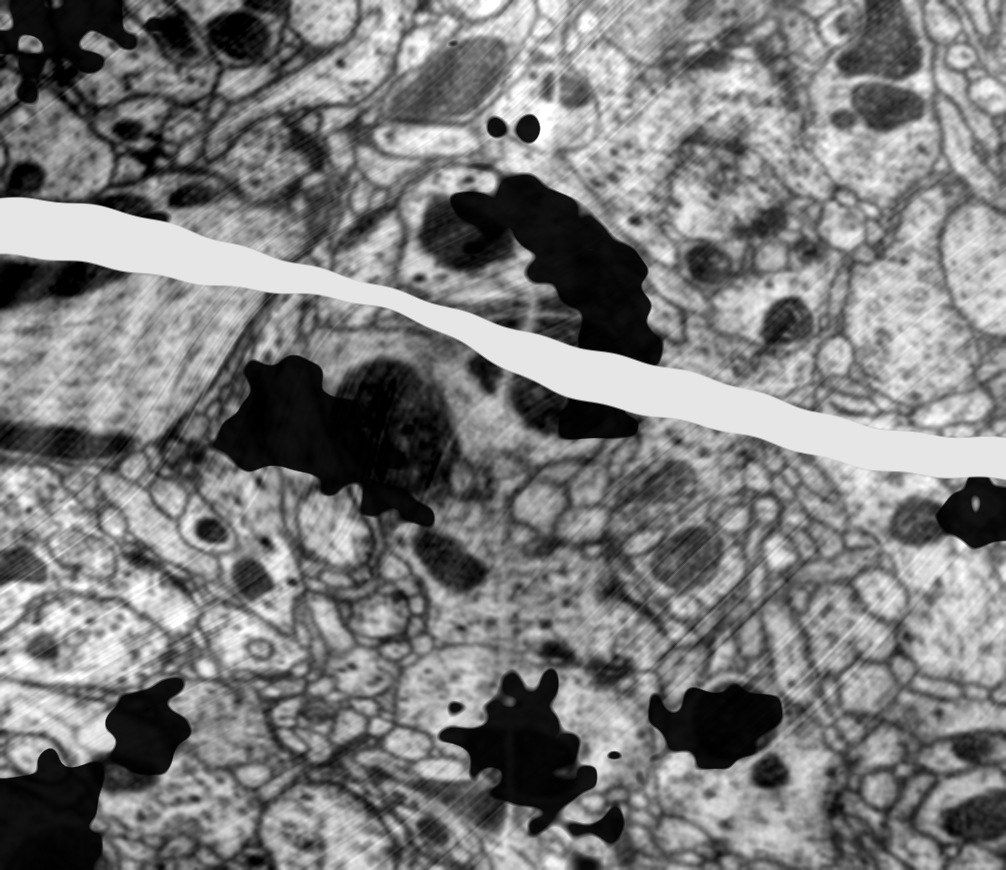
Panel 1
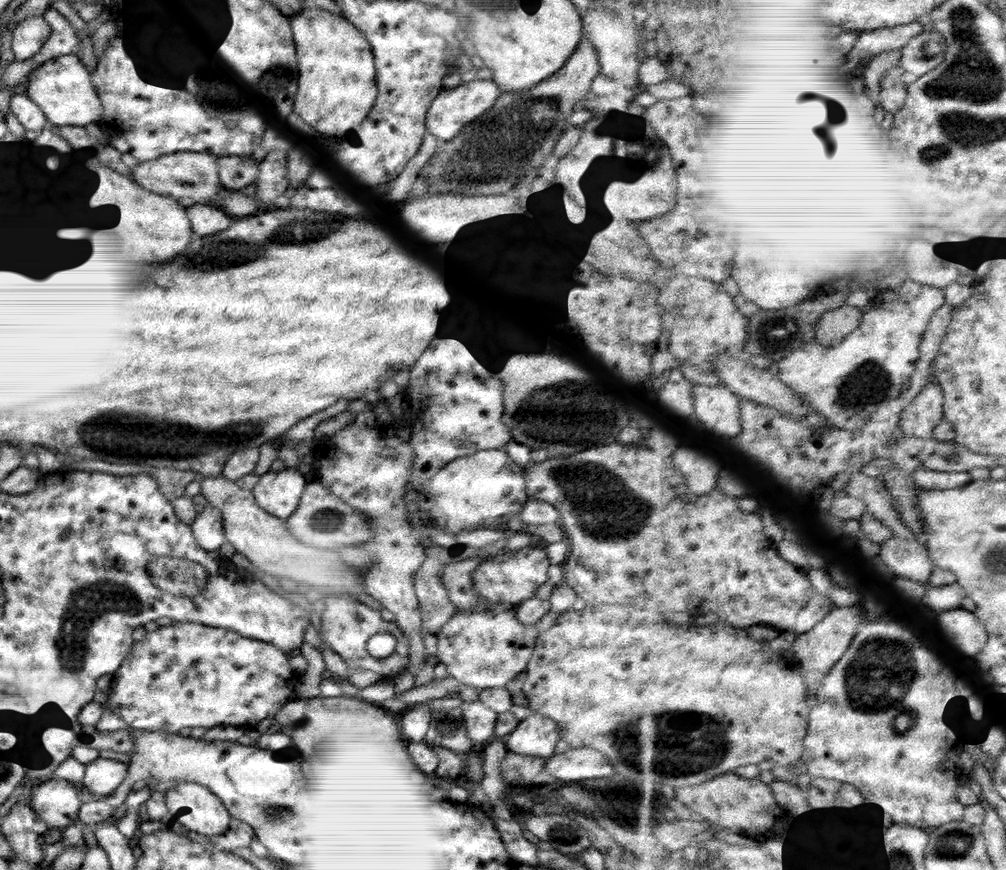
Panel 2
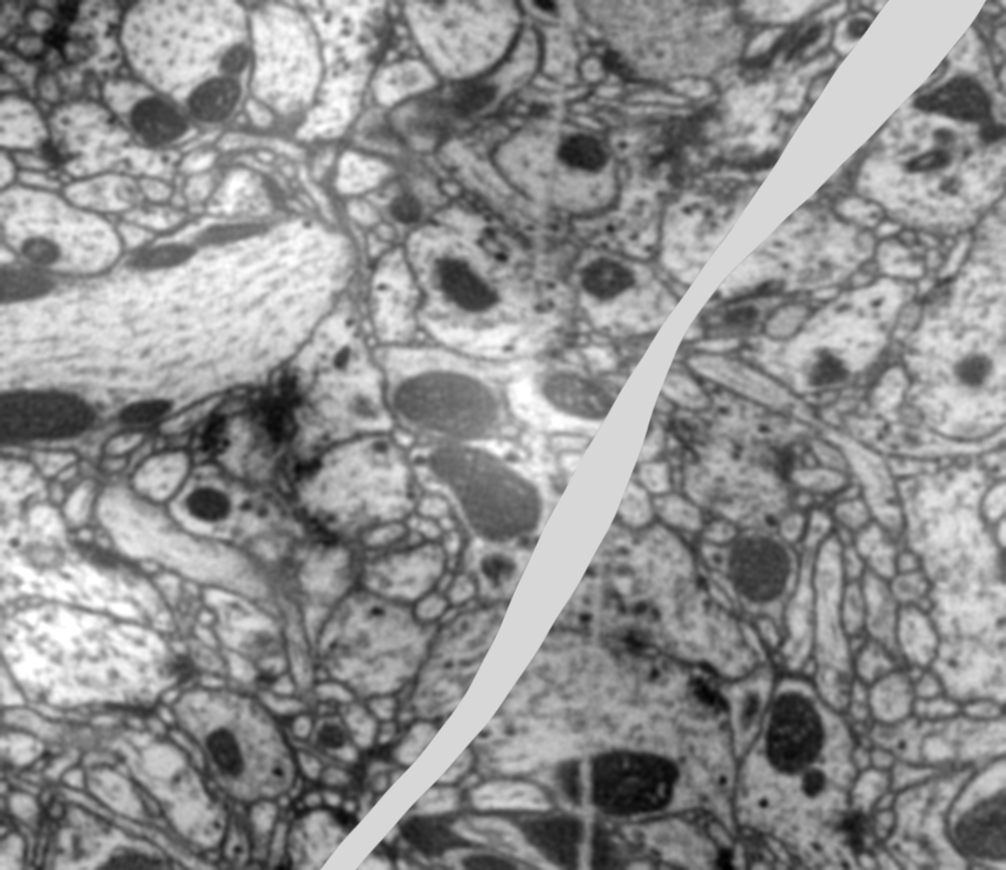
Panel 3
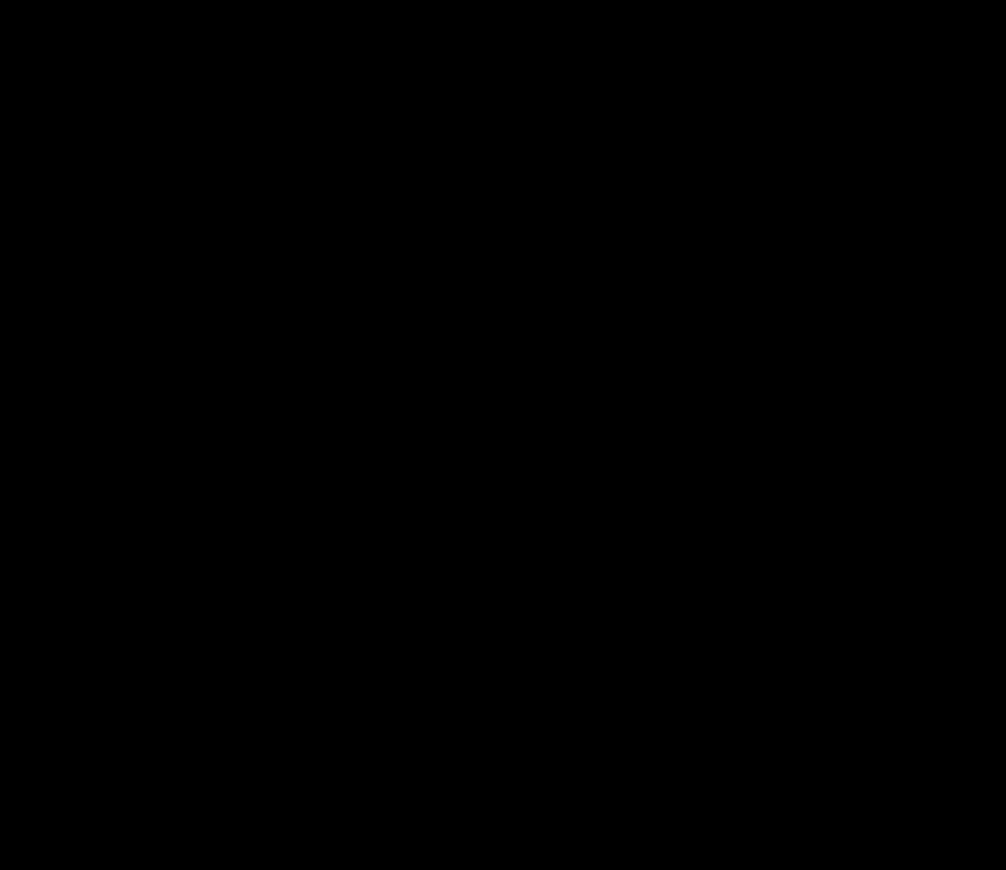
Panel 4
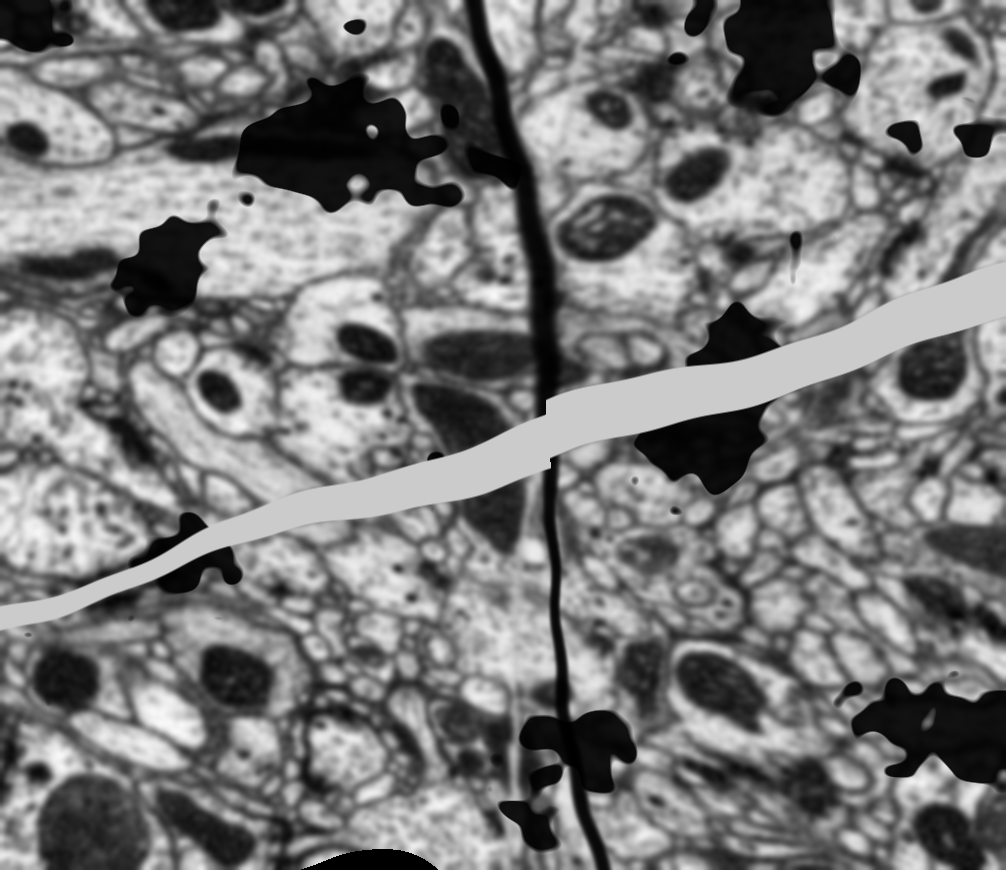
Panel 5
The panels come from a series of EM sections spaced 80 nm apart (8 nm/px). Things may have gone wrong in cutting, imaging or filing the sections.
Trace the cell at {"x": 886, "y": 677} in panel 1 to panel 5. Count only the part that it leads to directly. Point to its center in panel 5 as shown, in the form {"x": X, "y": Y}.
{"x": 862, "y": 657}

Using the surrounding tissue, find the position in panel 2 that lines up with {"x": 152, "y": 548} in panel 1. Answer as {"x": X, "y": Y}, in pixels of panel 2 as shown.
{"x": 252, "y": 558}

